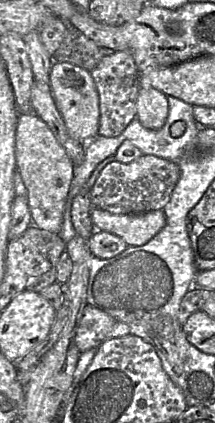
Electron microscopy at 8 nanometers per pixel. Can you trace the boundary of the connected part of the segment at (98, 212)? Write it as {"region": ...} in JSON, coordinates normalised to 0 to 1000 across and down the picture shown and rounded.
{"region":[[[433,489],[423,513],[447,544],[521,551],[572,565],[595,582],[679,577],[763,539],[777,525],[758,494],[642,506],[526,506],[456,489]]]}

